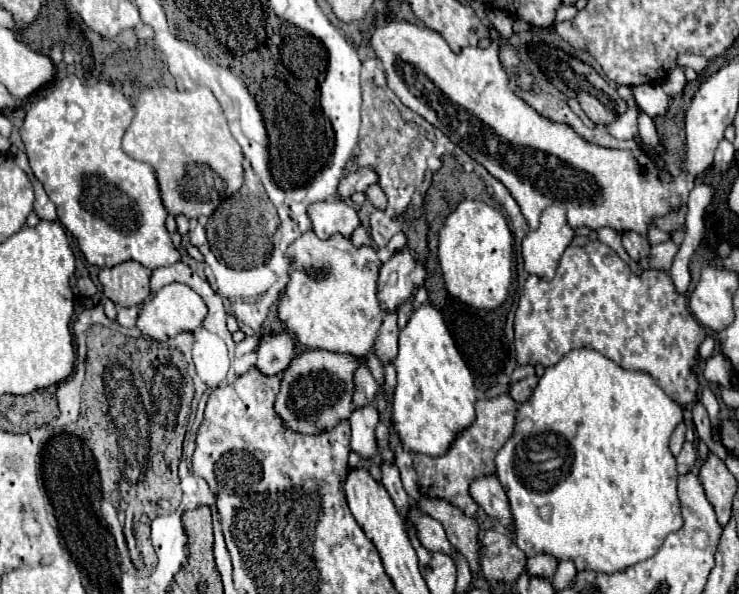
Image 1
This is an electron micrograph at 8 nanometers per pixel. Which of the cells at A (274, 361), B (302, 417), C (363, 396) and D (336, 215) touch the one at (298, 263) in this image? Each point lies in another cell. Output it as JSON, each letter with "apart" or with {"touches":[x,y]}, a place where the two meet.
{"A":{"touches":[290,333]},"B":{"touches":[337,352]},"C":{"touches":[373,378]},"D":{"touches":[330,236]}}

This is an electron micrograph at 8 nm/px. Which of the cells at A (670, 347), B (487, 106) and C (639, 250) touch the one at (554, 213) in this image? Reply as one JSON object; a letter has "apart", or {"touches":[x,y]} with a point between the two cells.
{"A":{"touches":[555,269]},"B":{"touches":[548,206]},"C":"apart"}

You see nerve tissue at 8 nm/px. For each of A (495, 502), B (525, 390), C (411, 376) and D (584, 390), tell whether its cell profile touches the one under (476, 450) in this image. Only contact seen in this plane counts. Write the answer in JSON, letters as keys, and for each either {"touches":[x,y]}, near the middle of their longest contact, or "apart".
{"A":{"touches":[471,493]},"B":{"touches":[513,399]},"C":{"touches":[453,439]},"D":{"touches":[506,440]}}

